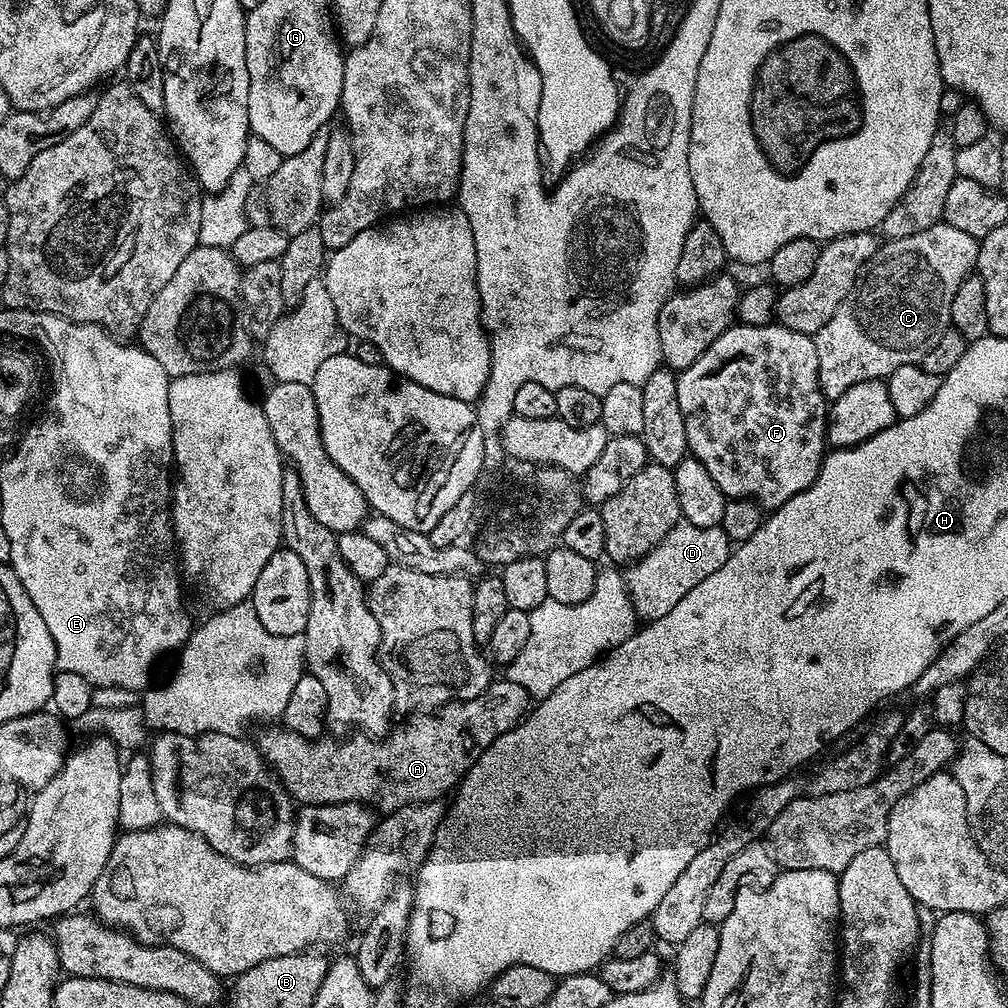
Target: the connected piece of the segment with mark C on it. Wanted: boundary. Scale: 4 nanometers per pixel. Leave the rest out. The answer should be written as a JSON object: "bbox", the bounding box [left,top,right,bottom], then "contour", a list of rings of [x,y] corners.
{"bbox":[814,222,980,401],"contour":[[[943,222],[922,230],[910,238],[888,240],[877,247],[875,254],[860,269],[856,284],[842,298],[834,318],[822,326],[814,337],[818,350],[818,378],[825,401],[837,400],[850,386],[867,380],[886,378],[898,366],[920,364],[923,355],[930,351],[950,328],[950,302],[967,276],[973,275],[980,245],[977,237],[965,234]]]}

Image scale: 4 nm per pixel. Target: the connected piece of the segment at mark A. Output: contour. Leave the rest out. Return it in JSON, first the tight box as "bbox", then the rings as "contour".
{"bbox":[258,678,530,814],"contour":[[[507,678],[497,679],[493,684],[484,691],[484,695],[474,698],[473,700],[458,700],[455,704],[445,704],[435,714],[412,714],[407,717],[408,724],[404,724],[400,729],[393,731],[387,738],[373,738],[363,734],[352,734],[347,738],[332,738],[336,740],[324,740],[325,738],[317,738],[308,740],[305,736],[300,736],[296,732],[292,732],[289,728],[283,726],[268,726],[264,733],[258,739],[258,747],[261,756],[264,758],[265,764],[274,773],[277,780],[283,784],[284,789],[292,797],[293,801],[305,804],[363,804],[371,806],[373,809],[379,810],[381,813],[387,814],[395,812],[398,808],[406,808],[408,804],[417,802],[427,802],[429,800],[440,800],[443,792],[451,793],[457,787],[458,778],[463,777],[468,767],[476,762],[478,757],[490,747],[496,739],[502,734],[506,734],[510,729],[516,727],[530,711],[530,697],[526,690],[522,690],[522,686],[518,686]]]}

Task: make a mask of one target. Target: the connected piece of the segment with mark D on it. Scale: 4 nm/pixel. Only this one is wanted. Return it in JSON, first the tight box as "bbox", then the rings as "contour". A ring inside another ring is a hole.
{"bbox":[625,520,732,622],"contour":[[[685,520],[676,523],[655,548],[625,571],[628,593],[637,617],[644,622],[668,614],[703,578],[726,564],[732,553],[732,541],[721,527],[694,526]]]}

